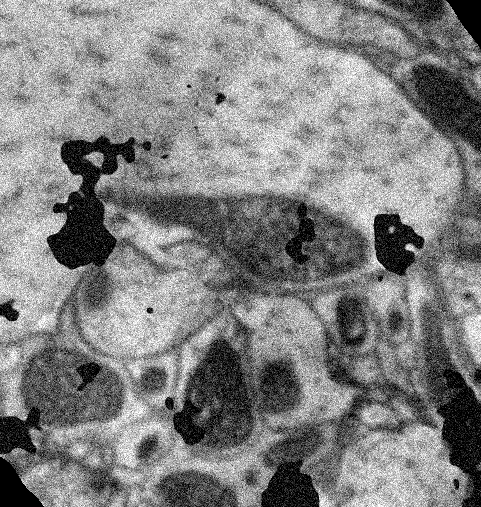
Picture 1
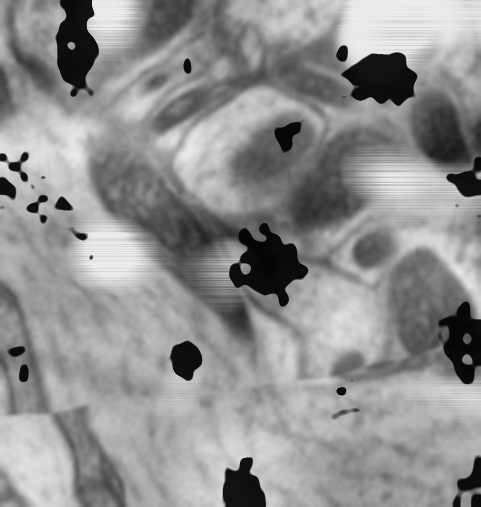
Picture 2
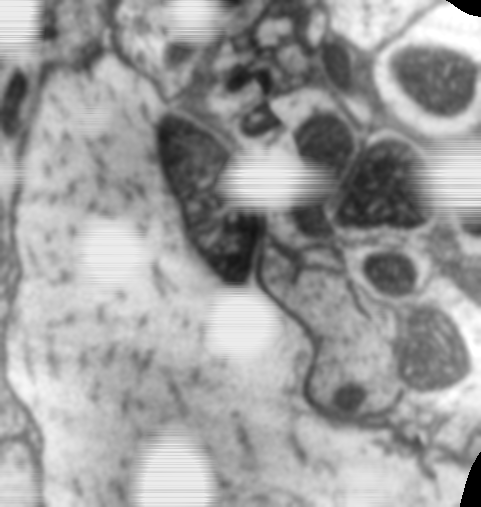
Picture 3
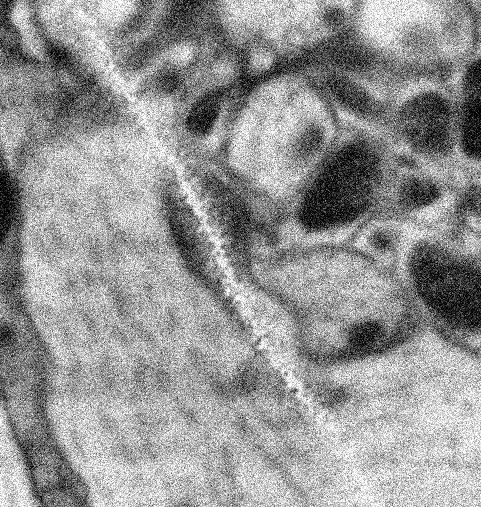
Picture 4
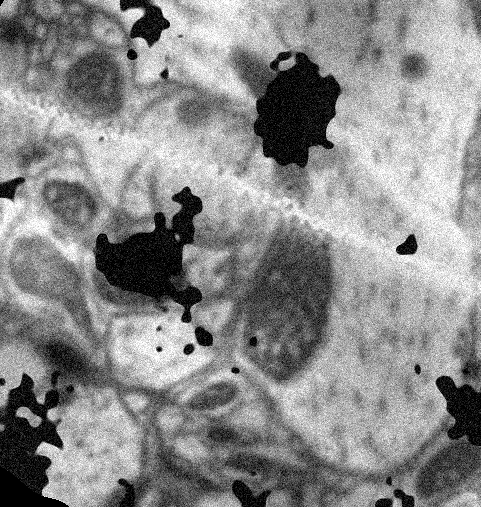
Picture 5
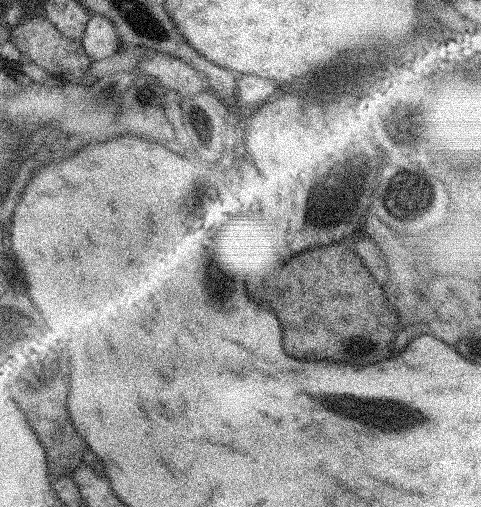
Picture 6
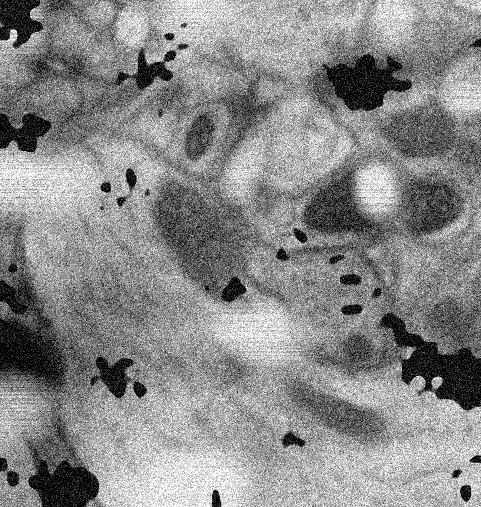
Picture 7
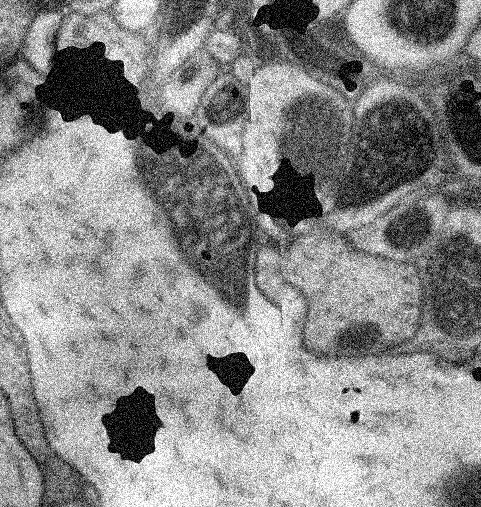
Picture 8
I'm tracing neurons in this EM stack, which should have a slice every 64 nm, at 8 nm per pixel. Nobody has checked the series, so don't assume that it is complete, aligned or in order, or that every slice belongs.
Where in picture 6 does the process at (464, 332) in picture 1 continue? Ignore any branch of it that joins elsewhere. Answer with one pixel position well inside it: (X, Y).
(100, 37)

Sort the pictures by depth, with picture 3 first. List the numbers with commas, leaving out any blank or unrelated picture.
3, 8, 2, 1, 4, 5, 7, 6

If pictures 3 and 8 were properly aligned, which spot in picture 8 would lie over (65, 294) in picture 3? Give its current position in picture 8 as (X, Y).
(79, 353)

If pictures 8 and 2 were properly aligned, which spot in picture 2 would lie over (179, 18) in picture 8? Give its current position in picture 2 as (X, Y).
(162, 19)

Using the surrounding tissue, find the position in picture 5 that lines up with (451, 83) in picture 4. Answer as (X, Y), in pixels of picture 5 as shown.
(0, 288)

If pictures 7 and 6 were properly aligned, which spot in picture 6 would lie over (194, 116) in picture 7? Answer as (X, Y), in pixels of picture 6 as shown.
(186, 106)

